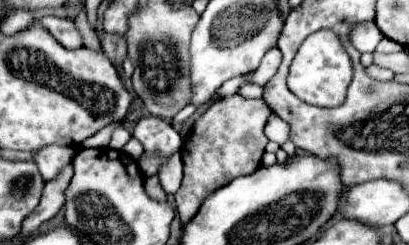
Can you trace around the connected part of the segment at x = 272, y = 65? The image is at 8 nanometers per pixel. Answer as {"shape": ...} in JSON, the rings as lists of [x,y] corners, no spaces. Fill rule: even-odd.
{"shape":[[[278,47],[270,49],[270,51],[264,55],[264,59],[262,59],[260,67],[258,67],[256,71],[248,73],[248,79],[250,79],[252,83],[258,83],[258,85],[266,83],[266,81],[276,73],[276,69],[278,69],[280,61],[282,61],[282,53],[280,53],[280,49],[278,49]]]}

